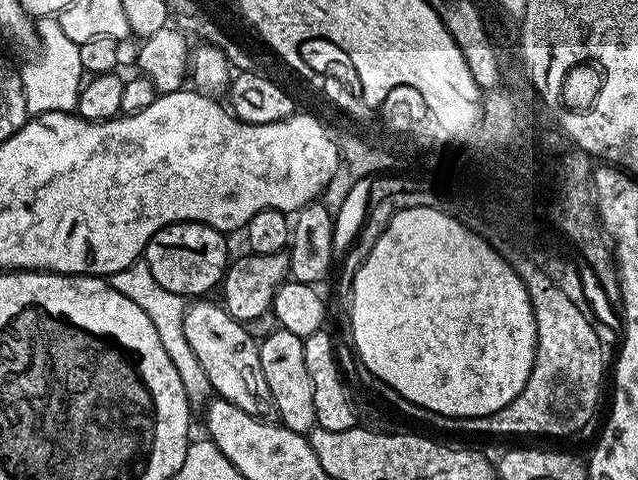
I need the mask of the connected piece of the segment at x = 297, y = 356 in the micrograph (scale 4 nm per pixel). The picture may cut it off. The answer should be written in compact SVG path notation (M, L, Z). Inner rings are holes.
M281 329L259 342L260 366L264 368L264 381L268 381L268 390L272 392L272 401L277 418L282 426L296 433L306 435L316 426L316 404L312 394L312 380L308 377L308 364L304 361L304 345L296 333Z

